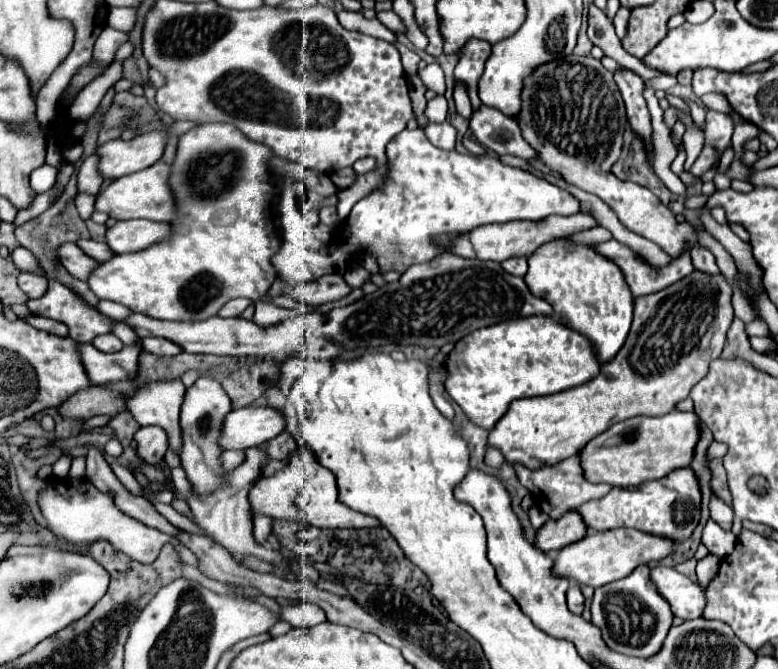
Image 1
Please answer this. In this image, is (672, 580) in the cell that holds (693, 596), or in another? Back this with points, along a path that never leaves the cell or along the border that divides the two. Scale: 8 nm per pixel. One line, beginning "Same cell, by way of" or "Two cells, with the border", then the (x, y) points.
Same cell, by way of (681, 592)

